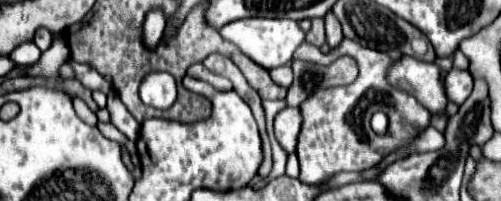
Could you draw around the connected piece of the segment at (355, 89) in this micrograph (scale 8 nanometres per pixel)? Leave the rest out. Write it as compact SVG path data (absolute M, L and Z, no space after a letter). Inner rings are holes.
M344 38L340 46L330 50L328 54L322 54L316 46L304 42L294 56L318 64L332 64L340 56L352 56L358 64L358 78L352 84L322 88L300 104L302 130L298 136L296 156L300 160L298 178L302 182L318 184L336 172L372 168L394 148L408 144L414 136L418 136L422 128L430 124L430 112L414 96L400 92L388 84L386 68L392 58L388 58L386 54ZM380 108L390 118L390 128L384 136L378 136L374 130L370 130L370 116Z

